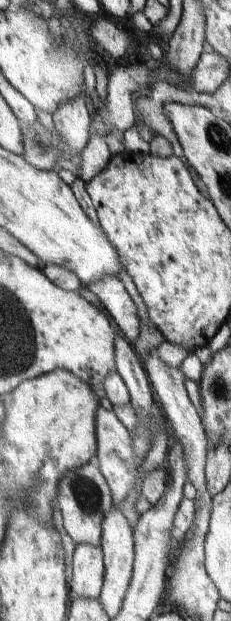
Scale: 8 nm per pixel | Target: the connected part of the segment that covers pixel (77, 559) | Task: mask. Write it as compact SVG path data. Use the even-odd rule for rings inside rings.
M76 544L72 555L71 596L100 599L106 577L102 546Z

